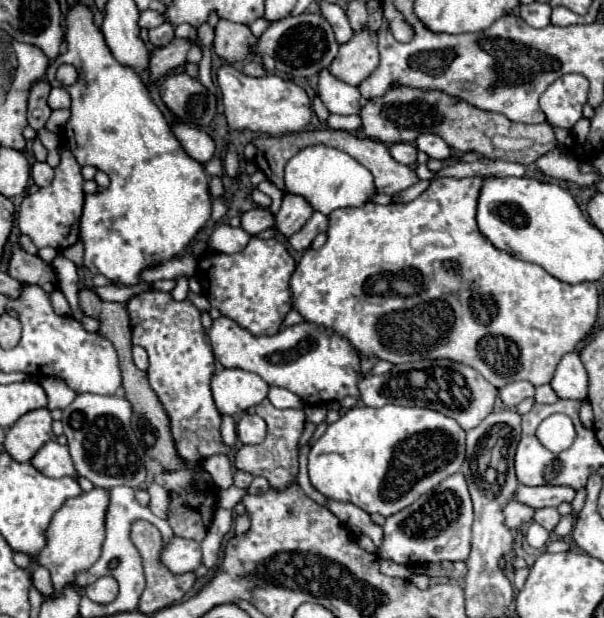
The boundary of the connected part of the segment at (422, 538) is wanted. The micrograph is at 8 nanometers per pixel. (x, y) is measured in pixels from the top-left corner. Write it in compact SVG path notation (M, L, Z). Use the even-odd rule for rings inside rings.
M462 473L446 477L432 491L420 495L410 507L390 515L384 523L384 543L380 557L400 565L424 565L440 561L466 561L472 539L472 501Z

